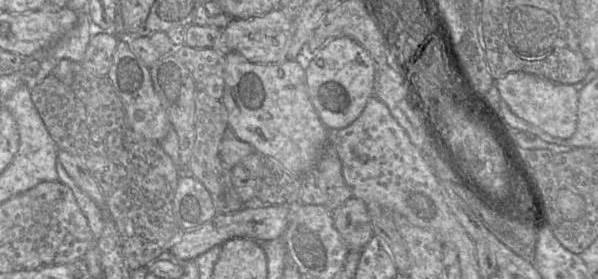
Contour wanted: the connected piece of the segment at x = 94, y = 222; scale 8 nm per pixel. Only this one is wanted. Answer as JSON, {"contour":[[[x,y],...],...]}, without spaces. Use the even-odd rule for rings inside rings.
{"contour":[[[59,161],[56,163],[56,170],[59,177],[58,181],[67,185],[73,192],[80,210],[88,221],[92,234],[95,238],[99,237],[104,228],[104,217],[101,209],[76,185]]]}

